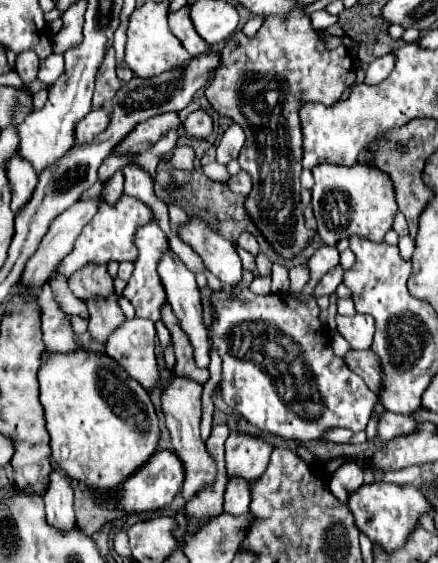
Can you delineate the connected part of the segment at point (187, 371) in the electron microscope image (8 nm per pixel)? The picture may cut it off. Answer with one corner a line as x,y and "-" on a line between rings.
165,305
163,309
163,323
165,327
171,331
171,339
173,339
173,347
175,347
175,369
173,375
177,377
187,377
191,381
207,381
209,379
209,371
199,369
193,361
193,349
189,349
189,341
185,341
185,333
181,333
177,319
173,317
173,311
169,309
169,305

